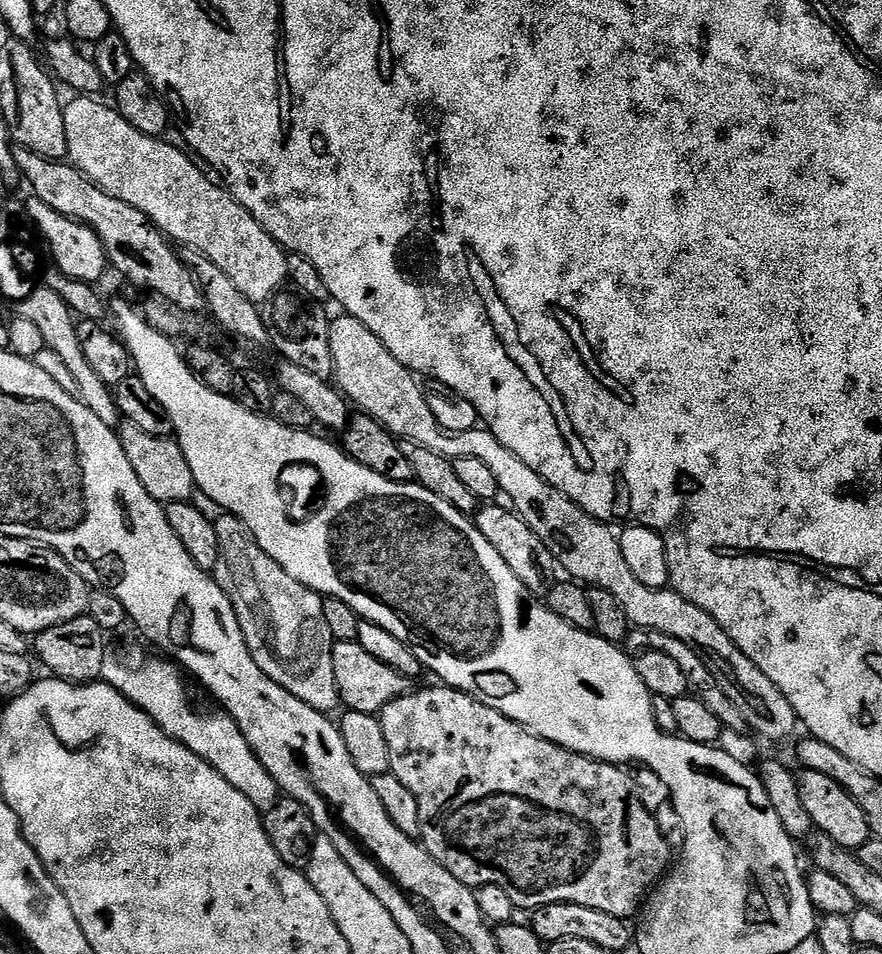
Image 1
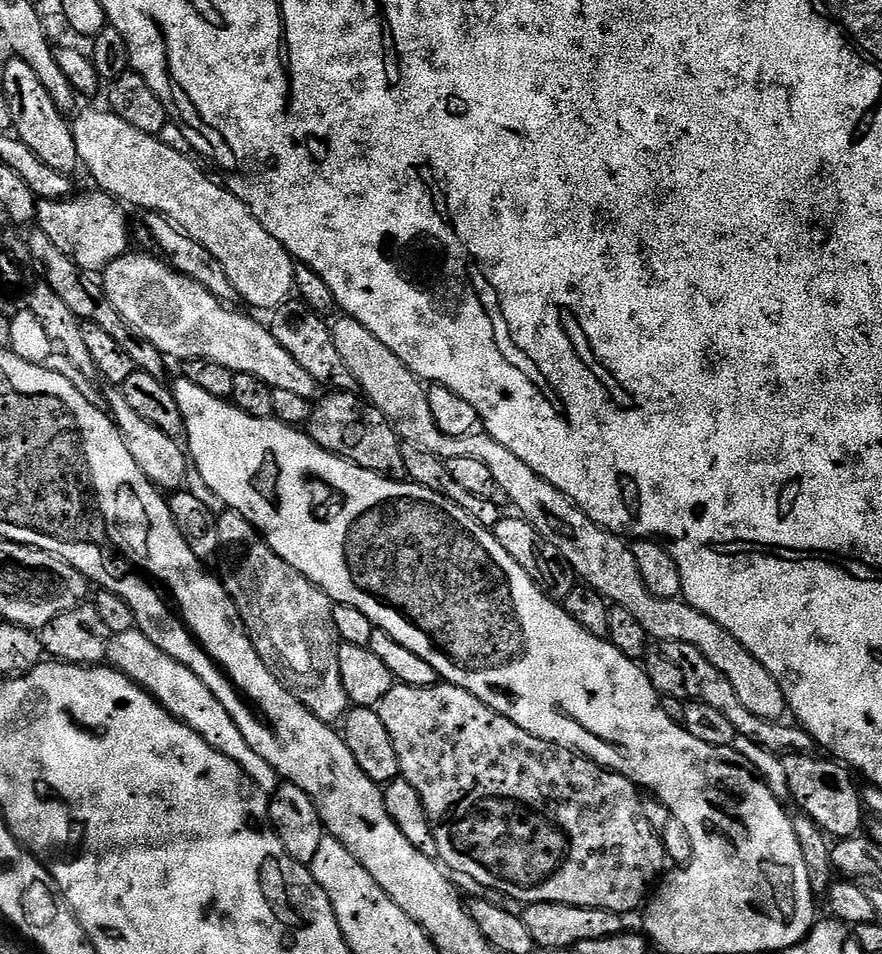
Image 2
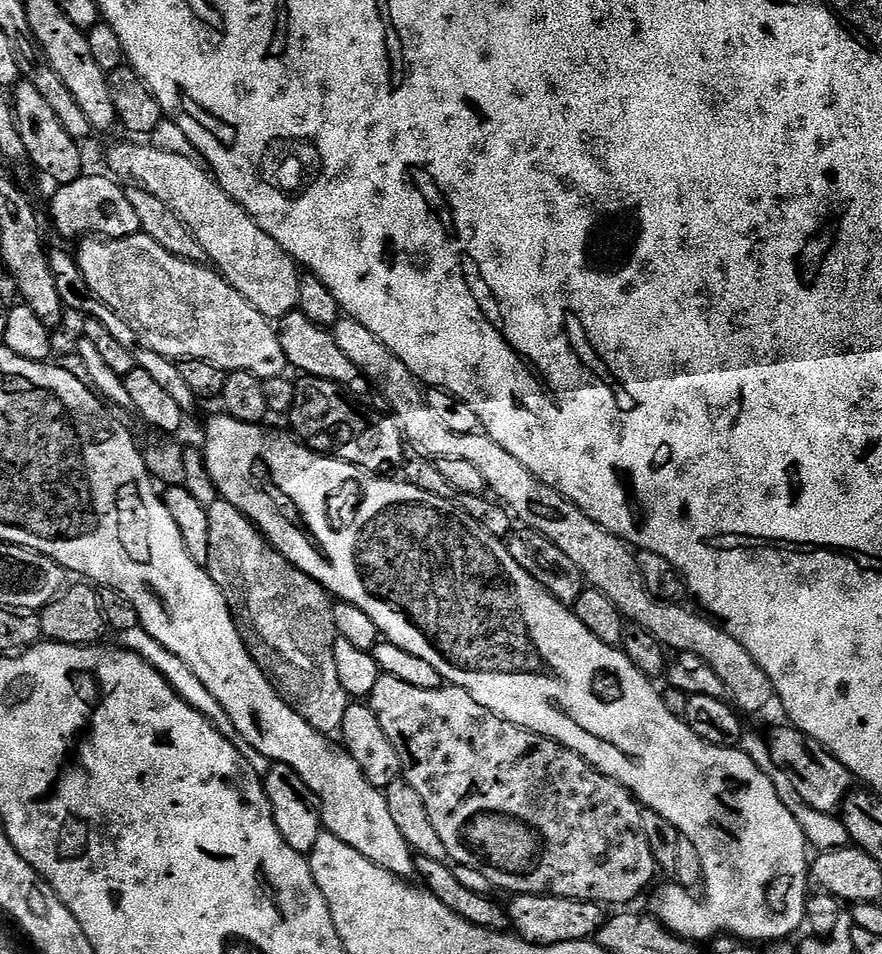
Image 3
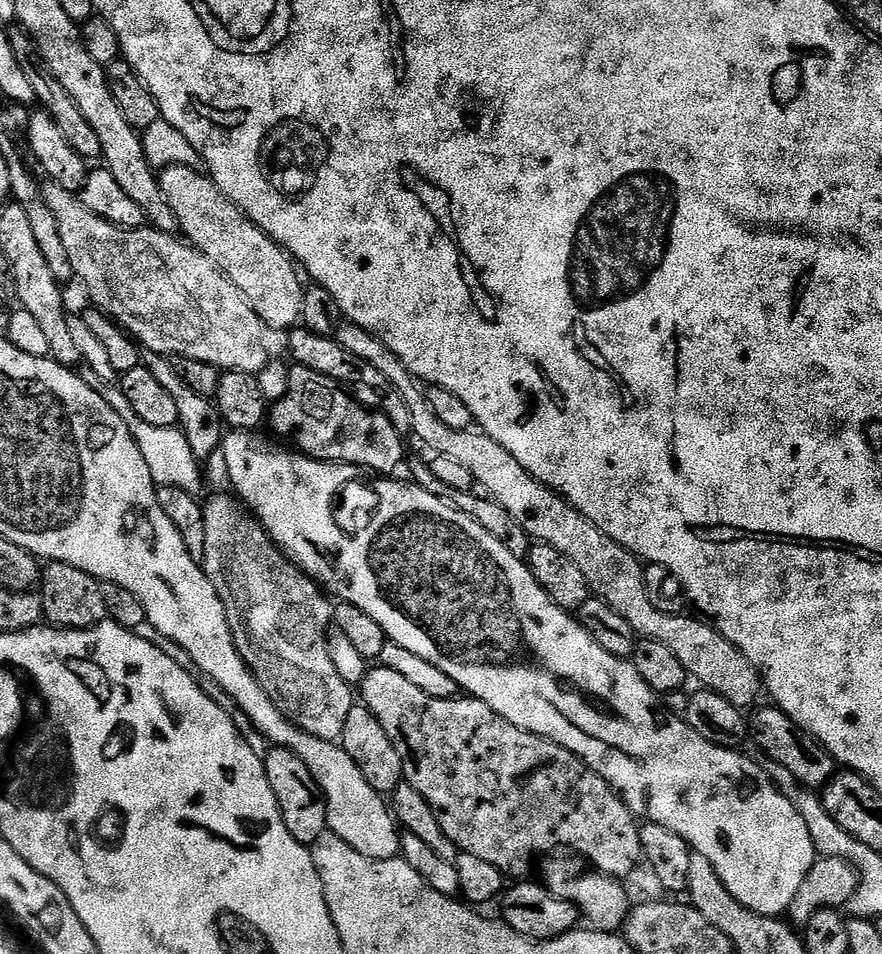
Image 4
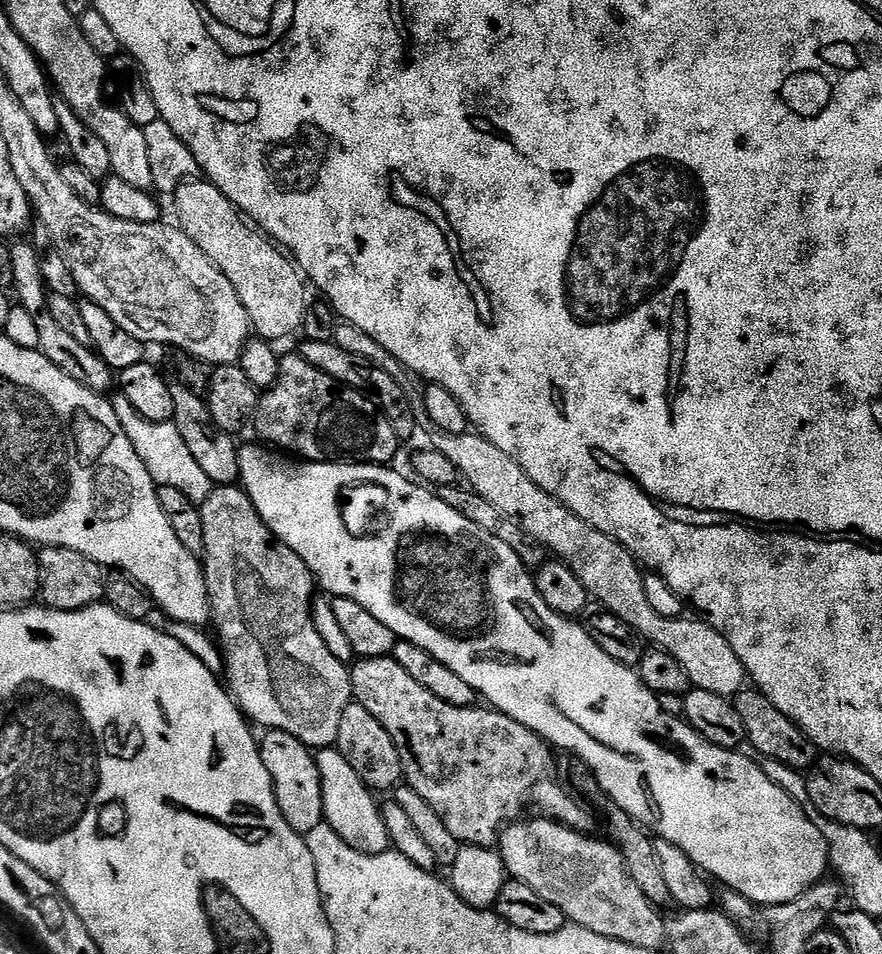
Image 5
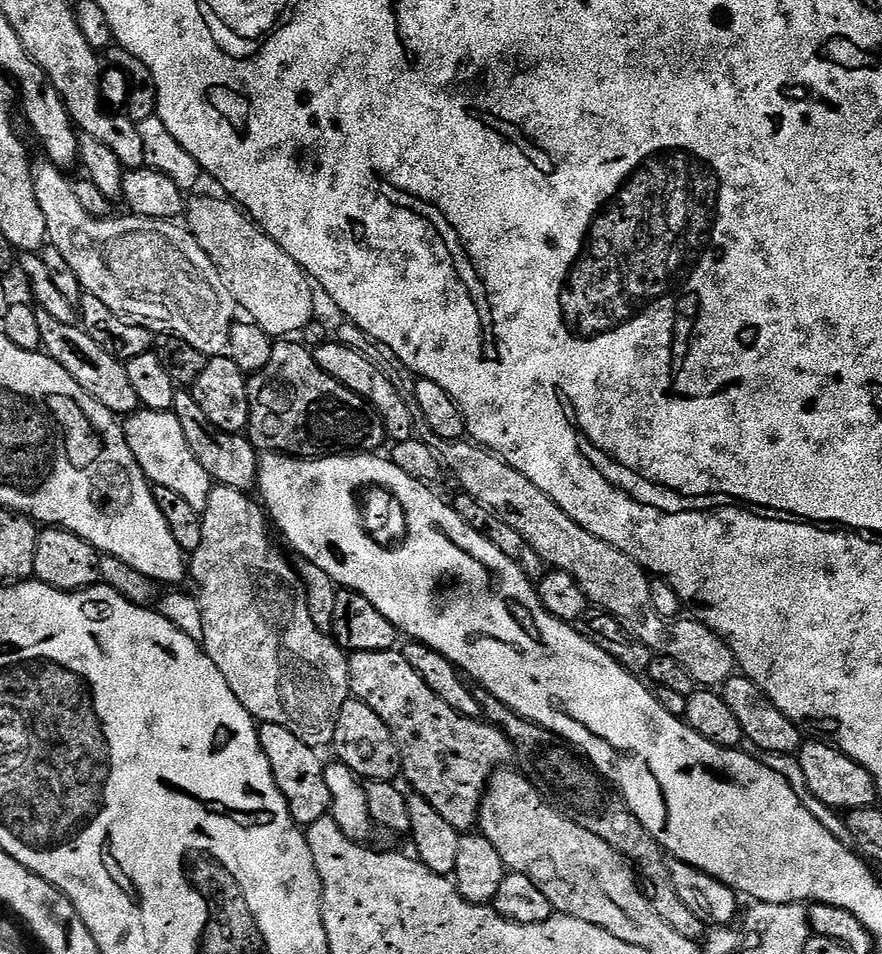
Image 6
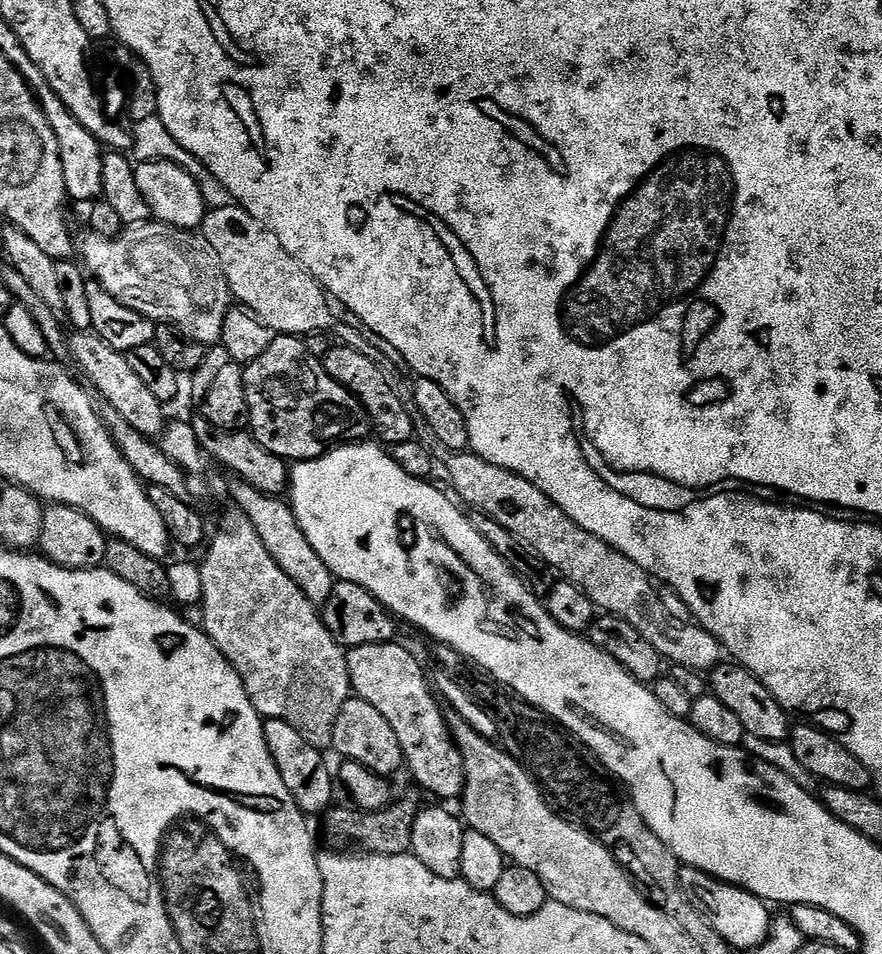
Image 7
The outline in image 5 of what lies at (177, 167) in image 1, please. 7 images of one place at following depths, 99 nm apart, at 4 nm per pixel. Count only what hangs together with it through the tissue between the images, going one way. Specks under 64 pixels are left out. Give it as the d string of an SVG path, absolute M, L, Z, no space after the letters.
M203 179L181 184L172 196L178 226L230 278L230 286L246 306L251 331L261 340L277 342L304 327L305 277L271 239L254 229L217 187Z

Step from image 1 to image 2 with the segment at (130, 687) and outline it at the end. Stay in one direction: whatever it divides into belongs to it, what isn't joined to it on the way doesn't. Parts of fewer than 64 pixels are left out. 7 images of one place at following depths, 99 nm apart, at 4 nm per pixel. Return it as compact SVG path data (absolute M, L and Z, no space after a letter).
M134 627L126 630L126 634L113 636L108 644L106 660L123 676L129 676L138 687L146 689L174 718L178 718L203 740L210 742L214 750L241 764L249 776L256 778L259 777L259 772L269 771L268 763L264 761L262 754L258 754L254 746L246 742L246 738L242 738L242 730L238 730L226 706L222 706L222 702L214 698L210 686L206 686L206 682L202 682L202 678L198 678L194 670L190 670L182 662L170 658L170 654L166 654L158 646L154 646L154 642L150 642L150 638L146 638L146 634L139 628Z

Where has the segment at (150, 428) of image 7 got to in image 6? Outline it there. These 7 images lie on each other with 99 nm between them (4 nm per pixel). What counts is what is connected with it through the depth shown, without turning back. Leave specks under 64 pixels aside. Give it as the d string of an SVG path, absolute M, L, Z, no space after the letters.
M39 307L36 308L36 313L38 326L42 330L43 351L54 358L54 362L58 362L58 366L62 366L62 370L66 370L66 374L70 374L70 378L74 378L74 382L78 382L78 386L86 390L86 394L93 396L118 418L127 418L141 407L140 398L130 382L130 374L126 374L124 369L125 361L114 358L110 350L102 350L102 346L98 346L98 342L94 342L94 338L90 338L83 327L58 322L58 318L50 318L50 314Z

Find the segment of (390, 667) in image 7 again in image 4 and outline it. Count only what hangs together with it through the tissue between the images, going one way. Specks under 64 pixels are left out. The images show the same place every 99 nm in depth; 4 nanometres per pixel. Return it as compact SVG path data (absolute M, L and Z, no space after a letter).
M383 666L369 667L364 680L358 686L358 696L359 699L360 696L364 699L361 700L363 707L368 708L370 714L374 714L374 718L378 718L378 722L382 722L382 730L386 730L390 742L394 742L394 750L398 750L398 758L402 758L404 783L414 786L414 790L418 790L418 794L422 794L422 798L426 798L426 802L430 802L430 806L438 818L438 826L442 826L442 830L446 830L446 838L450 838L450 842L454 842L461 853L474 855L477 858L482 858L485 862L490 862L508 878L510 876L516 876L512 878L527 877L524 875L532 868L532 855L543 857L545 854L552 854L557 850L567 850L591 865L595 871L617 878L628 878L628 875L639 864L642 864L644 851L640 841L640 824L637 817L633 816L631 810L628 809L628 803L612 789L610 782L606 782L606 778L598 775L582 758L578 758L570 750L558 746L558 742L547 740L538 734L514 726L481 700L475 698L463 698L464 700L460 700L461 698L451 700L430 698L430 694L422 694L422 690L418 690L418 686L413 686L406 678L402 678L402 674L397 674L395 670Z

